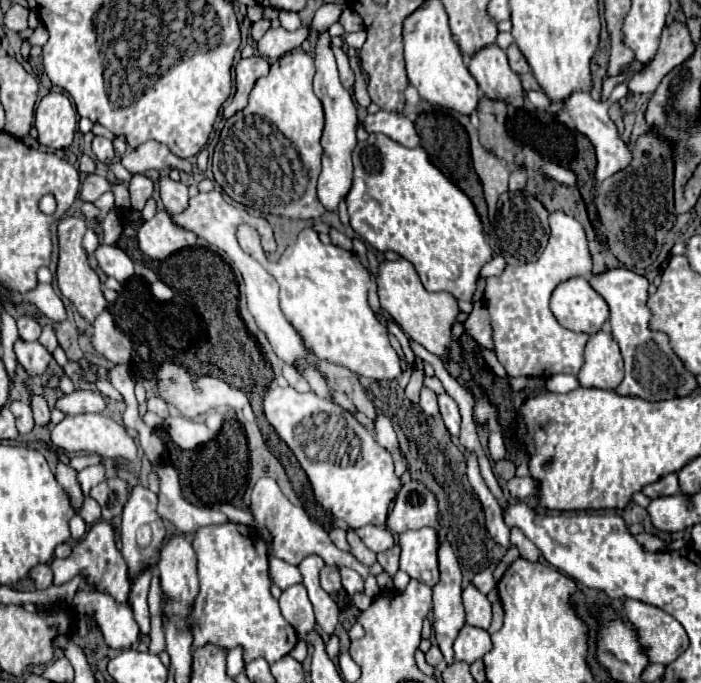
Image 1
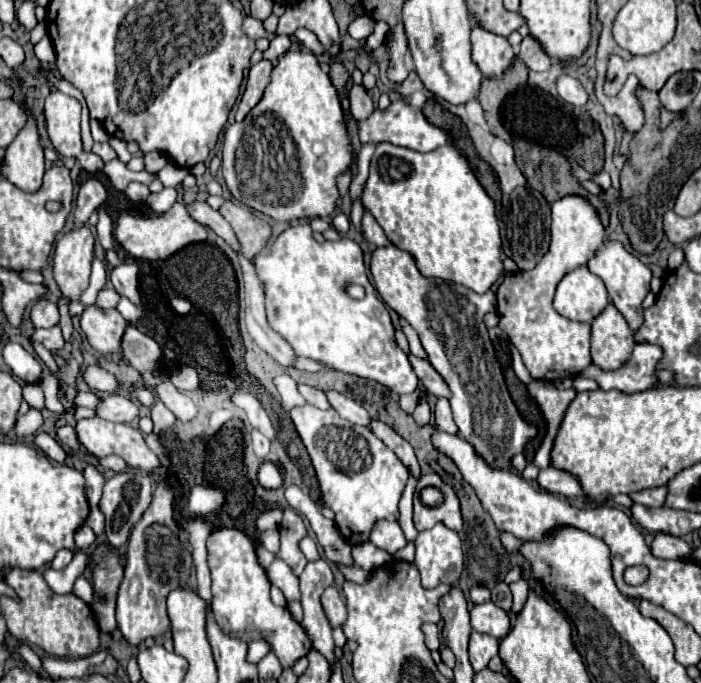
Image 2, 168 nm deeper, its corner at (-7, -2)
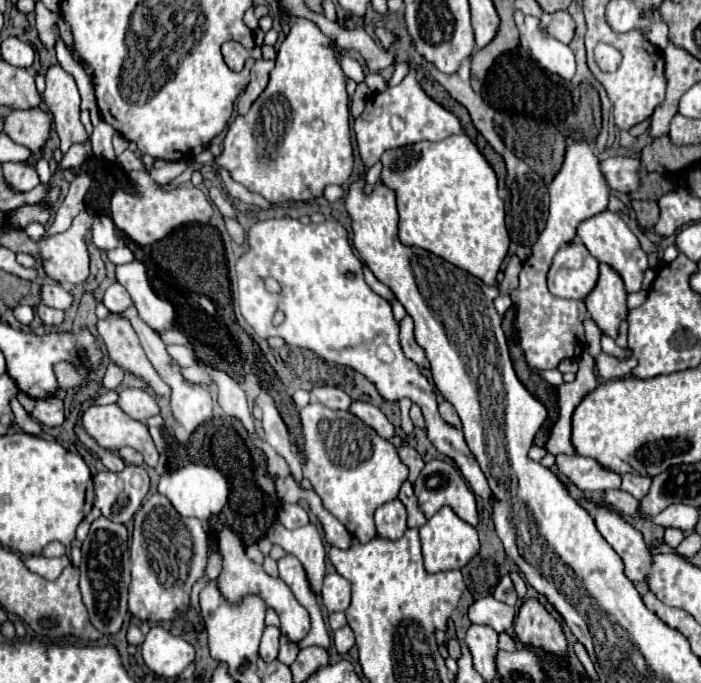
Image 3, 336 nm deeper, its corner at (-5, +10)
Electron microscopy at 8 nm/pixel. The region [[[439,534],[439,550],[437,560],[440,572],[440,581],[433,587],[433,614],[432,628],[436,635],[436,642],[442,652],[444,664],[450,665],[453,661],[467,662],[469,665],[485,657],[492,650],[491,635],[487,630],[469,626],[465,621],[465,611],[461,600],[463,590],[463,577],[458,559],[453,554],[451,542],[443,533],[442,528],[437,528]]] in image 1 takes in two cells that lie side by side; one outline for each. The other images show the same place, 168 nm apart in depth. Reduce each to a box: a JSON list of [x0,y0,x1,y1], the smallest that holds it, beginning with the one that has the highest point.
[[431,528,465,665],[453,623,492,665]]

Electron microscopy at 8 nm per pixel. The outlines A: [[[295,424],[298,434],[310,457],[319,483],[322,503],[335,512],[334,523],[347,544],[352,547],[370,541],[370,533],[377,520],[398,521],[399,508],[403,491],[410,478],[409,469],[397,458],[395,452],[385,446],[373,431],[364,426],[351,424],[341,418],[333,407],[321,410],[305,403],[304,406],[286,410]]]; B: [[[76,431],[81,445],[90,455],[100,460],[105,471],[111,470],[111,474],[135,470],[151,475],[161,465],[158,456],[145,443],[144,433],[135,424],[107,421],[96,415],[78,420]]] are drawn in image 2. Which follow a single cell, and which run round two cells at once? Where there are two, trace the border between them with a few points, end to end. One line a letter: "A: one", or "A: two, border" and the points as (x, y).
A: one
B: two, border (99, 459), (106, 455), (116, 454), (127, 464), (129, 469)

